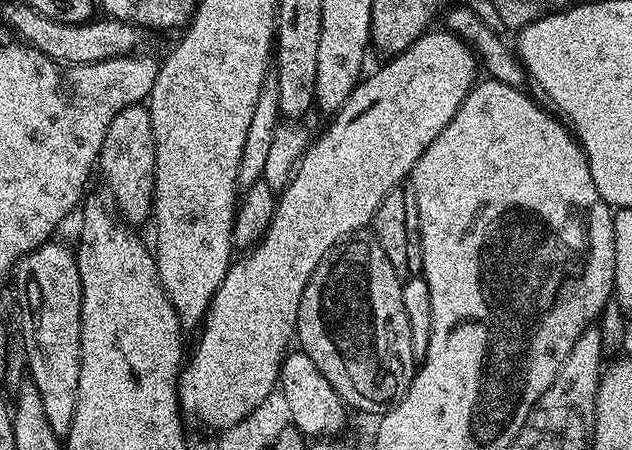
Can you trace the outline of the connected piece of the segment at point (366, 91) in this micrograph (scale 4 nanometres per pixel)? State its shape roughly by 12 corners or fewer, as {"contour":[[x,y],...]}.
{"contour":[[423,32],[367,75],[214,291],[189,427],[279,387],[316,266],[361,233],[476,83]]}

